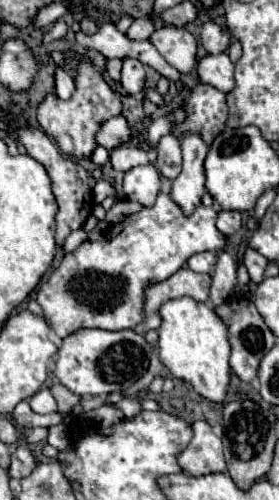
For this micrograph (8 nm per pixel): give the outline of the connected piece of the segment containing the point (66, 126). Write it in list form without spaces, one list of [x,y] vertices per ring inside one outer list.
[[[98,51],[88,53],[88,63],[78,65],[78,77],[76,77],[76,93],[72,99],[62,101],[54,95],[48,95],[44,103],[38,107],[38,123],[44,129],[44,133],[72,159],[90,157],[90,153],[96,147],[94,135],[96,129],[102,125],[102,121],[120,115],[120,99],[114,95],[110,85],[102,79],[102,69],[106,65],[106,59]]]

